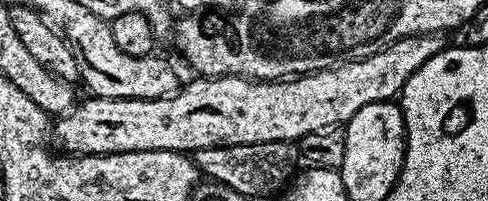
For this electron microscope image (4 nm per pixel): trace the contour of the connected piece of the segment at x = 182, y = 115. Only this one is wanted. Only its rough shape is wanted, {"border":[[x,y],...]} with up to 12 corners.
{"border":[[416,34],[288,79],[194,77],[86,97],[71,155],[297,141],[385,103],[433,55]]}

